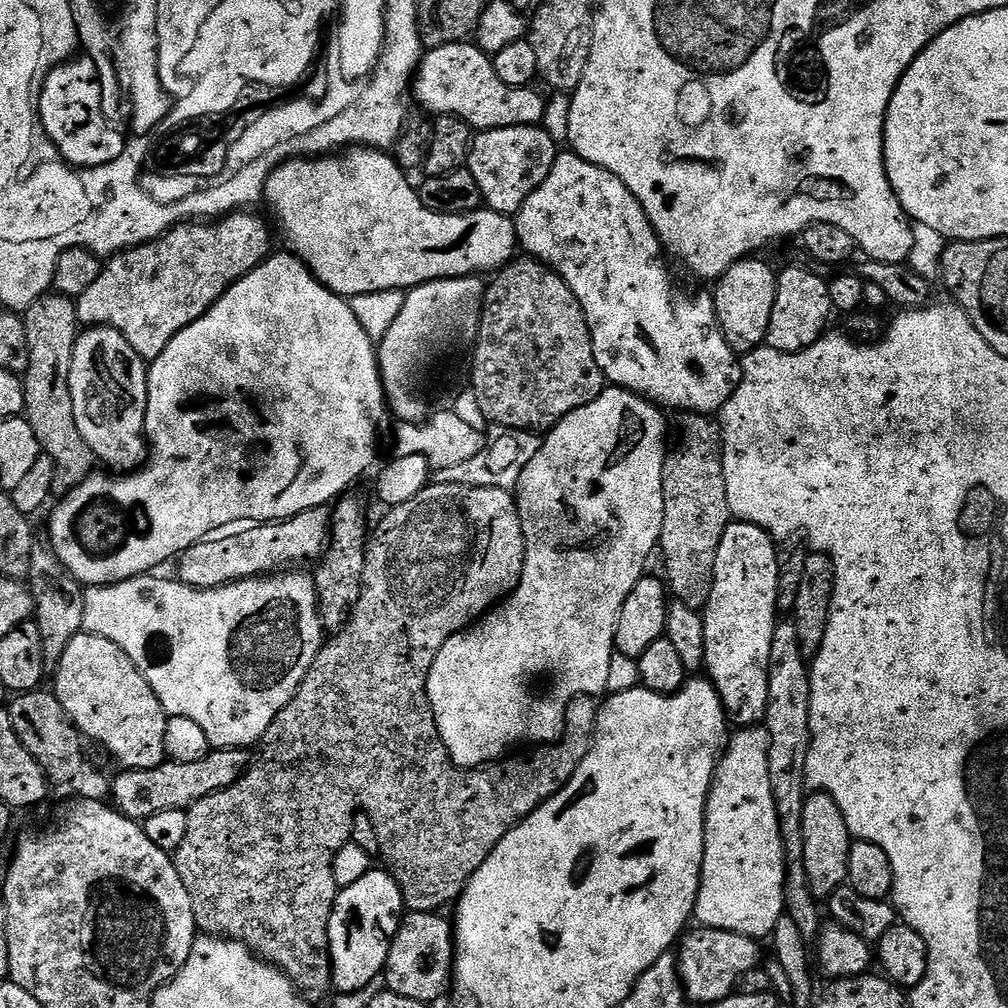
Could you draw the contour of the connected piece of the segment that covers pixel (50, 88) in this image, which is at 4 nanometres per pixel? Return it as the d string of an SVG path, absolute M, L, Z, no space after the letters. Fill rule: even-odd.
M71 58L53 67L40 85L38 113L43 134L74 169L106 167L124 150L113 121L102 106L100 82L93 60Z

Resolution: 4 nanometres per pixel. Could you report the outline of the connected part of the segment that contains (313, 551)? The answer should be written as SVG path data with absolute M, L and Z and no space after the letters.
M327 507L311 508L288 520L248 526L219 538L199 540L178 558L179 583L192 590L222 588L238 580L251 580L254 576L276 574L303 565L300 564L303 560L315 561L326 547L329 523L330 512Z

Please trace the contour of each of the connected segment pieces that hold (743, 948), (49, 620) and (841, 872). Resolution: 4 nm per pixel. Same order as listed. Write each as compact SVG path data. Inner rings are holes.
M696 926L685 931L675 953L676 967L680 969L680 982L684 985L685 997L693 1005L714 1006L718 1001L733 995L742 974L761 967L760 947L761 941L752 940L746 934L734 934L730 930Z
M44 542L33 543L28 553L28 575L26 583L34 598L34 623L38 626L38 634L42 634L42 650L44 663L54 666L66 652L66 646L74 642L79 632L84 631L84 588L79 580L68 575L62 562L53 554L51 547Z
M812 792L805 799L802 810L802 838L804 839L804 869L812 895L827 898L834 890L848 884L848 863L854 837L848 832L846 818L834 802L834 798L822 792Z

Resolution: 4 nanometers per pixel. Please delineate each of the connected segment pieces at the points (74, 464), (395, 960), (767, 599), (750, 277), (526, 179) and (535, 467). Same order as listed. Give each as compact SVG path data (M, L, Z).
M59 294L37 295L22 319L30 350L28 369L22 373L24 416L30 430L34 430L34 438L38 438L41 453L52 459L52 495L63 498L93 475L92 467L98 464L86 438L82 438L82 430L74 422L74 402L70 402L70 362L78 335L75 299Z
M408 912L404 919L399 921L398 927L395 929L396 937L394 942L390 946L390 954L386 958L384 963L384 971L382 973L382 980L385 980L387 991L394 994L402 995L404 998L410 998L416 1002L424 1003L427 1006L432 1006L436 999L443 994L444 991L449 991L450 981L454 976L454 924L452 920L447 920L444 917L440 917L438 912Z
M743 522L729 523L727 530L722 534L718 542L718 554L714 558L714 578L712 579L712 589L708 605L702 609L704 618L704 633L706 634L706 646L704 647L704 668L706 669L707 679L712 681L712 687L715 688L720 696L720 702L724 707L724 715L733 725L740 728L751 728L753 726L763 725L766 706L768 705L768 694L770 692L770 642L774 642L774 630L778 623L778 611L776 603L778 602L778 544L772 535L765 528L759 528L757 524L746 524Z
M745 258L738 260L715 281L714 299L716 301L716 320L720 324L720 330L729 347L737 354L752 352L761 347L768 339L768 327L770 326L770 314L774 312L774 298L776 297L777 269L772 269L760 258Z
M542 126L485 128L472 137L466 168L477 182L481 201L494 212L515 217L526 198L546 182L546 174L550 174L557 155L558 146Z
M615 386L605 387L604 392L598 398L594 398L594 402L590 402L590 406L582 406L578 410L574 410L570 414L566 414L566 418L562 418L551 428L551 430L543 437L543 444L534 458L530 459L529 464L522 470L521 477L514 489L516 498L516 509L520 515L522 522L522 534L524 535L524 565L522 566L522 578L518 582L518 586L509 596L504 597L503 601L496 605L490 612L485 612L480 617L478 622L473 622L468 625L464 631L454 634L446 642L446 646L442 646L442 650L438 650L438 658L434 658L434 666L428 675L428 701L432 707L432 713L437 720L438 734L441 735L442 742L445 744L446 750L449 752L449 757L453 763L460 768L481 768L487 764L497 763L509 755L513 751L515 744L528 744L524 746L547 746L554 744L556 741L564 737L564 723L566 722L566 714L568 713L568 706L572 701L578 699L579 696L590 696L593 698L600 698L608 692L606 686L607 675L610 674L610 658L616 652L616 627L618 626L618 618L622 606L626 602L626 598L630 594L630 590L634 590L636 583L641 580L646 574L644 568L648 564L648 559L651 558L652 552L657 551L660 543L660 535L662 534L662 518L664 517L664 457L666 455L666 444L664 448L664 416L665 413L661 411L657 405L651 404L649 400L642 396L635 396L633 392L625 392L622 388Z

